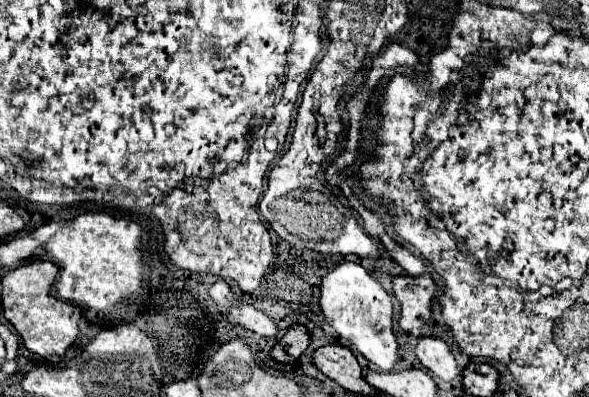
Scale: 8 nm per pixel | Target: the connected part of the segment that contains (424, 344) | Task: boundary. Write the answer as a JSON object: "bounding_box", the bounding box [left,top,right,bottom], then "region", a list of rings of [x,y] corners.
{"bounding_box":[415,337,463,381],"region":[[[423,337],[415,347],[415,355],[433,375],[441,377],[443,381],[453,381],[463,375],[451,347],[439,337]]]}

